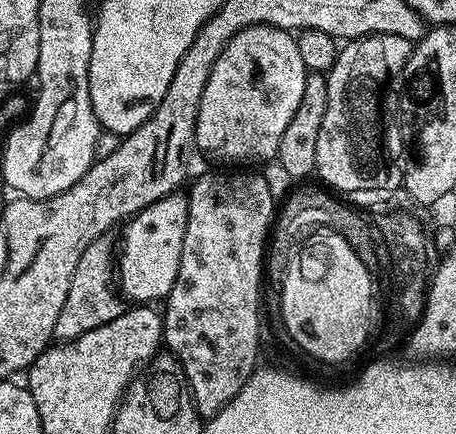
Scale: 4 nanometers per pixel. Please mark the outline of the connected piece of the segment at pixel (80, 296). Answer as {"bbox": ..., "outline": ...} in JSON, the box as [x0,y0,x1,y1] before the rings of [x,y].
{"bbox":[55,236,125,342],"outline":[[[104,236],[93,240],[93,244],[85,248],[81,260],[77,260],[73,284],[69,284],[69,296],[65,296],[61,316],[57,316],[55,338],[58,341],[68,342],[85,332],[93,332],[93,328],[101,328],[101,324],[109,324],[109,320],[117,320],[117,316],[123,314],[125,302],[117,289],[117,246],[109,239]]]}

